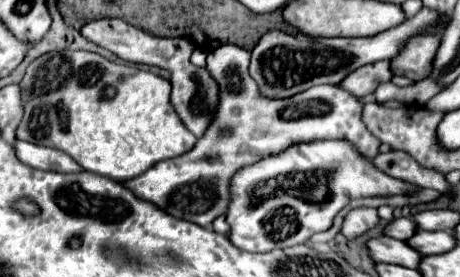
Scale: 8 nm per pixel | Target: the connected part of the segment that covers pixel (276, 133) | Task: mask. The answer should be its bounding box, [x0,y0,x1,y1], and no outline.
[121,44,381,228]

